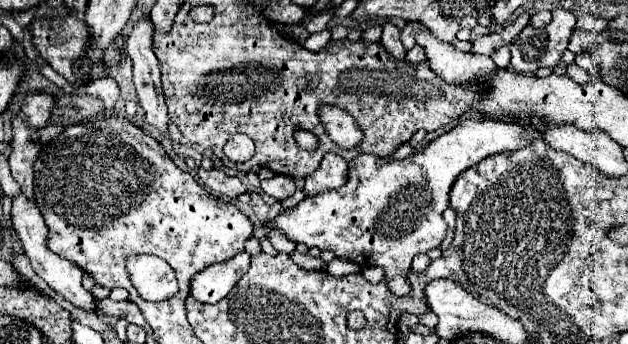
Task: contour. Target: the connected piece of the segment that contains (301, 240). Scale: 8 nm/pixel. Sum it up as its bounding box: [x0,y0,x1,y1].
[270,118,542,296]

